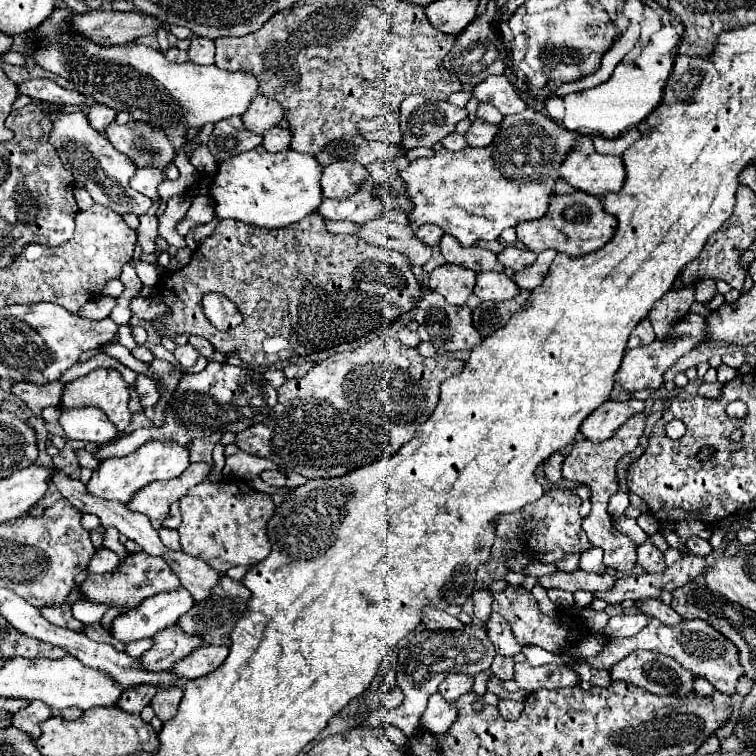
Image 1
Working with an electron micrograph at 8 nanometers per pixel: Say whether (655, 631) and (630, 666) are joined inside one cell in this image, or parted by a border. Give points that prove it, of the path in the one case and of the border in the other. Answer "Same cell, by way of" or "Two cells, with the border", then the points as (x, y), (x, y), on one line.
Two cells, with the border (609, 671), (616, 662), (626, 658), (632, 652), (652, 651), (674, 658), (678, 664), (681, 664), (686, 670), (695, 675)

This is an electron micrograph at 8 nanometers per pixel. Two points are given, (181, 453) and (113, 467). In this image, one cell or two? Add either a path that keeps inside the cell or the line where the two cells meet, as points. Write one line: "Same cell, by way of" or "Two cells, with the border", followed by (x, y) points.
Same cell, by way of (148, 457)

